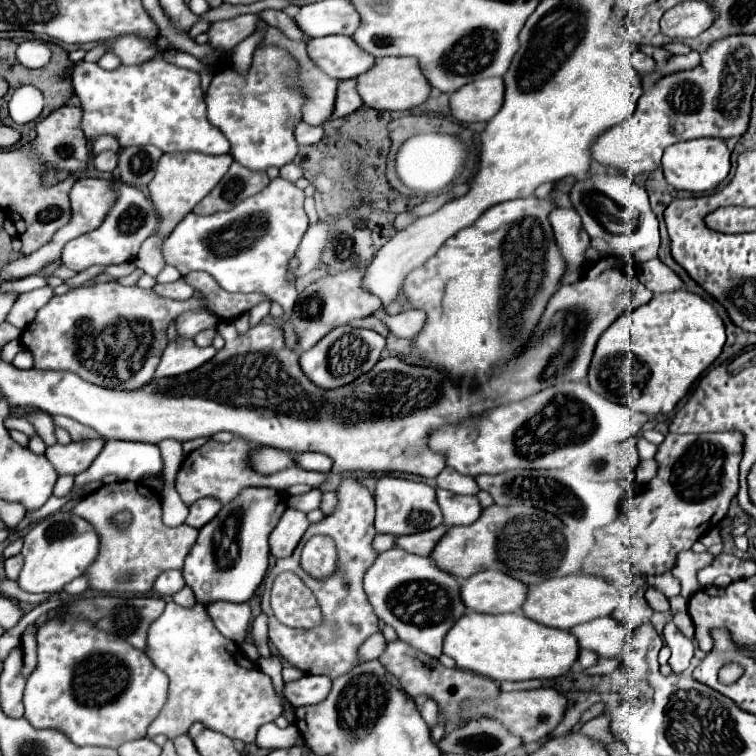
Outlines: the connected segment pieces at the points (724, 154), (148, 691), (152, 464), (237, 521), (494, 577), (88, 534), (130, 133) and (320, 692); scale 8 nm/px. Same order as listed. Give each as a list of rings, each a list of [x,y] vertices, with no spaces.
[[[703,137],[703,139],[691,139],[685,143],[675,143],[665,149],[663,155],[663,173],[669,185],[675,189],[685,189],[685,191],[711,191],[715,189],[731,169],[731,151],[727,149],[723,139],[713,139],[713,137]]]
[[[67,613],[65,617],[51,617],[37,627],[37,667],[27,679],[25,719],[37,729],[55,729],[69,737],[75,745],[99,745],[117,749],[125,741],[141,739],[147,727],[163,705],[167,703],[167,675],[157,669],[145,651],[139,651],[115,633],[103,633],[103,629],[91,625],[85,617]]]
[[[107,441],[99,457],[85,473],[75,477],[77,493],[73,499],[83,497],[83,487],[91,481],[99,481],[109,473],[115,473],[121,481],[139,481],[143,475],[159,475],[163,460],[157,445],[131,441]]]
[[[243,489],[235,501],[229,501],[207,525],[199,529],[199,537],[185,557],[183,577],[193,589],[199,603],[233,601],[245,603],[261,585],[269,567],[269,533],[287,509],[287,495],[275,489]]]
[[[481,571],[461,585],[461,599],[467,609],[479,613],[521,611],[529,585],[499,571]]]
[[[61,509],[47,519],[35,523],[23,535],[21,555],[25,559],[23,569],[19,573],[17,585],[27,593],[45,593],[45,591],[61,591],[69,581],[83,575],[99,553],[99,537],[93,527],[77,515]]]
[[[159,55],[143,65],[125,67],[121,65],[115,71],[105,71],[97,63],[77,63],[73,69],[73,89],[75,95],[81,99],[83,105],[83,133],[93,139],[99,135],[115,135],[121,143],[121,147],[131,145],[155,145],[163,153],[175,153],[175,151],[199,151],[205,155],[223,155],[229,153],[231,145],[227,137],[213,127],[207,121],[207,109],[203,101],[203,91],[199,83],[199,73],[183,67],[175,67],[167,61],[163,61]]]
[[[303,675],[297,681],[283,683],[283,695],[295,707],[313,705],[313,703],[323,701],[329,689],[331,689],[331,679],[323,675]]]

